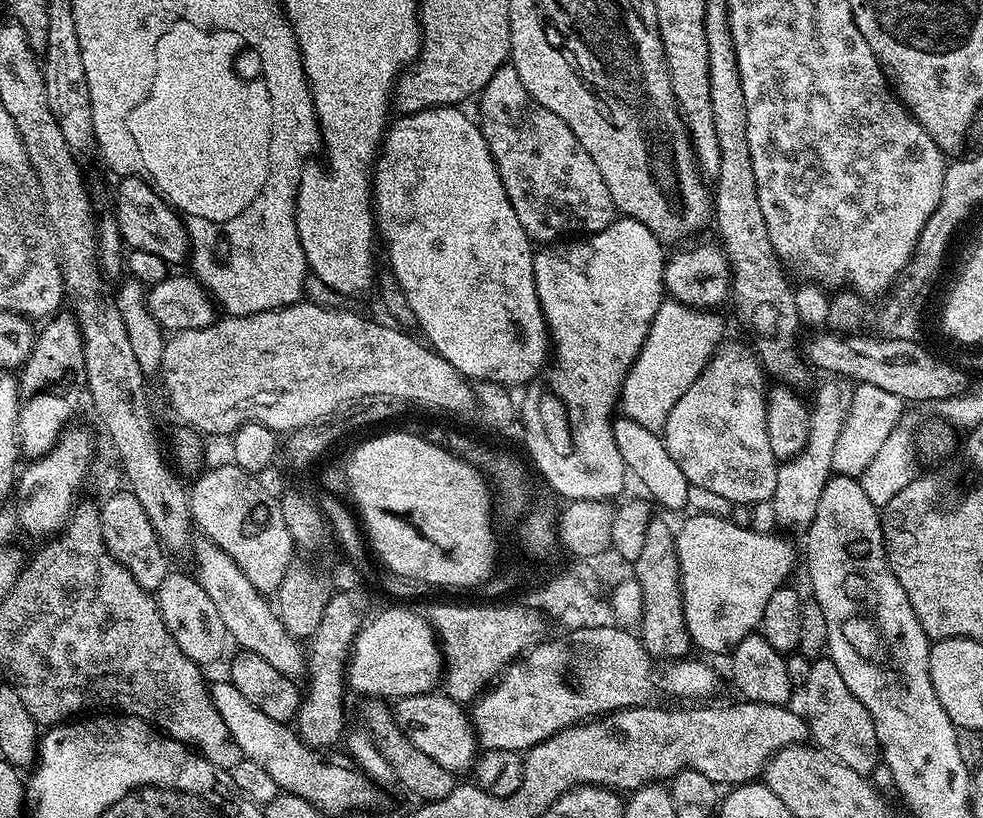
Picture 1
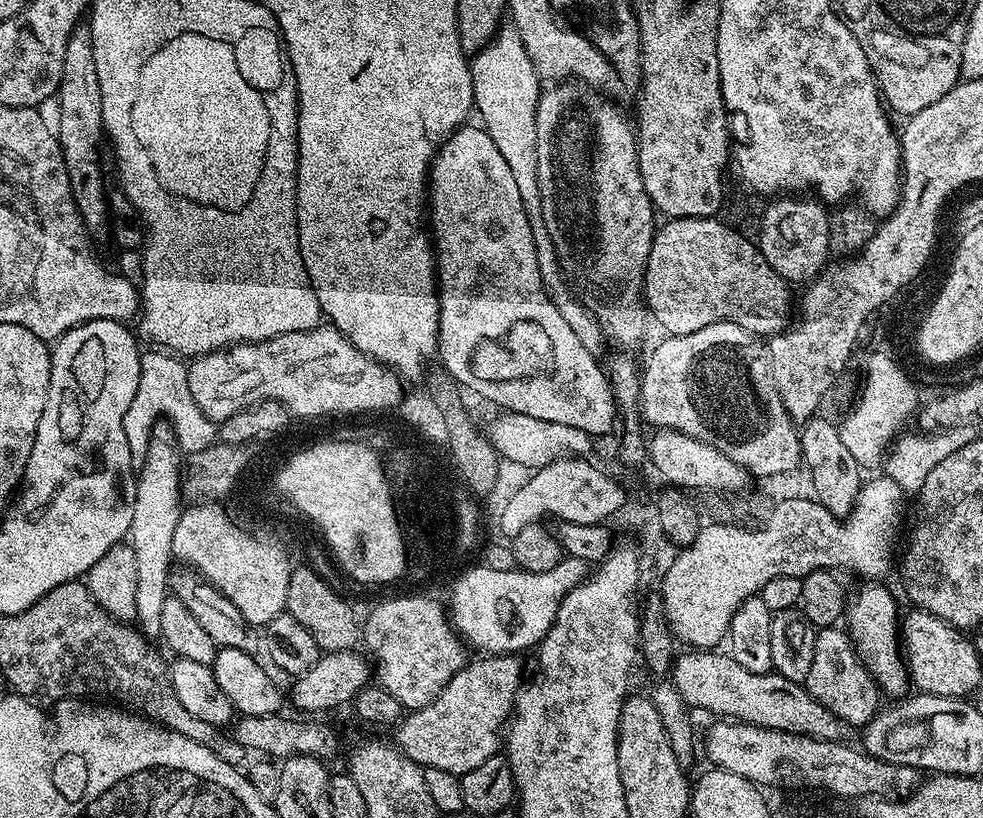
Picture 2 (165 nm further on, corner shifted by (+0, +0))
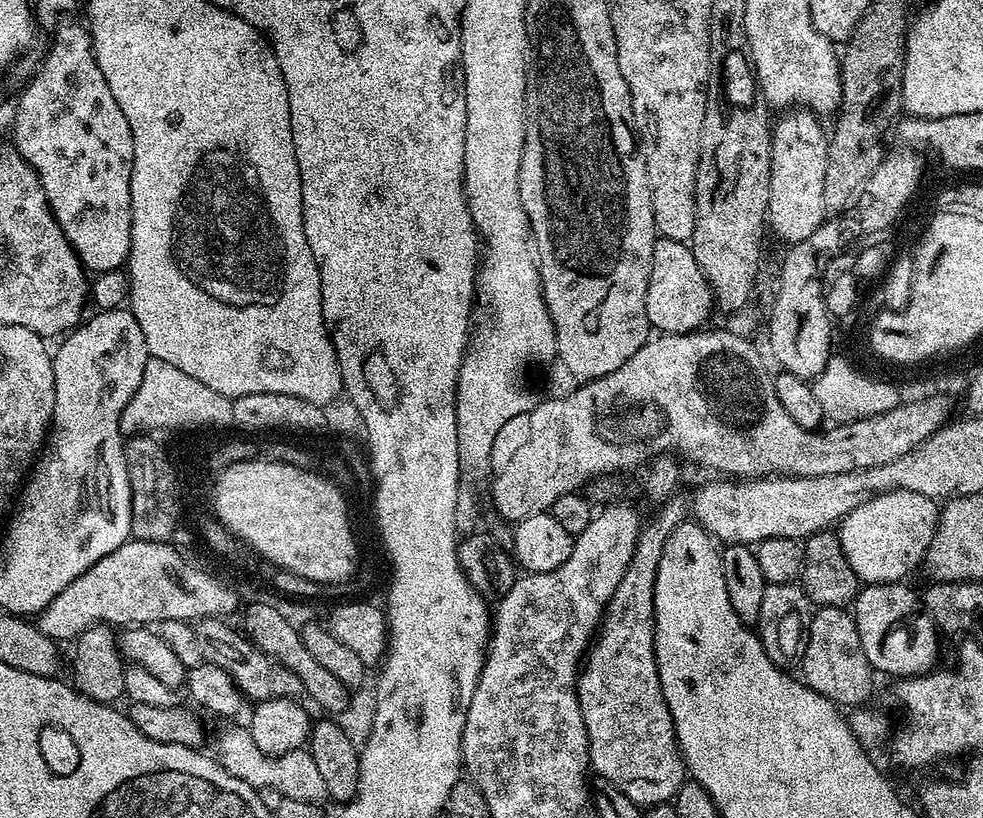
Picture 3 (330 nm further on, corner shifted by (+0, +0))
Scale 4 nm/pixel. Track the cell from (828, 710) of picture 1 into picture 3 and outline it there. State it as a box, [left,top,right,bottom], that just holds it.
[802,607,874,706]

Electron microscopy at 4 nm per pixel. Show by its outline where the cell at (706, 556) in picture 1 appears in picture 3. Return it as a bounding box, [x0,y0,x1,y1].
[837,488,940,584]

